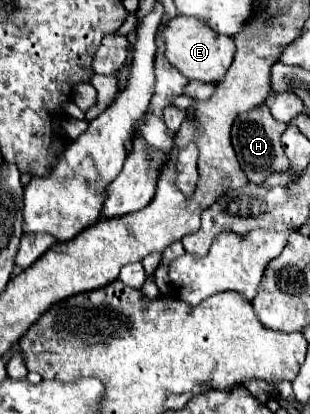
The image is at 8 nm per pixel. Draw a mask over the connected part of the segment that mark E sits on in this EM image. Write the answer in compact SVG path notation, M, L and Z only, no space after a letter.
M176 16L164 30L166 40L166 58L172 66L176 66L186 78L200 82L220 82L234 60L234 40L230 36L214 34L210 26L204 22L196 22L196 18Z

